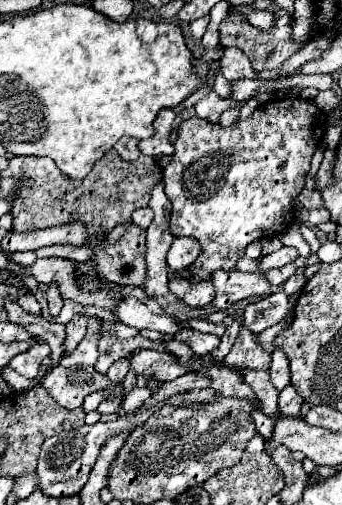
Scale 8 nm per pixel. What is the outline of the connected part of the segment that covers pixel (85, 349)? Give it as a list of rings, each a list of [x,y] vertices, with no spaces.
[[[91,317],[87,325],[87,333],[83,341],[71,351],[71,355],[61,357],[63,367],[75,367],[75,365],[95,365],[99,353],[97,353],[97,341],[99,341],[99,319]]]

